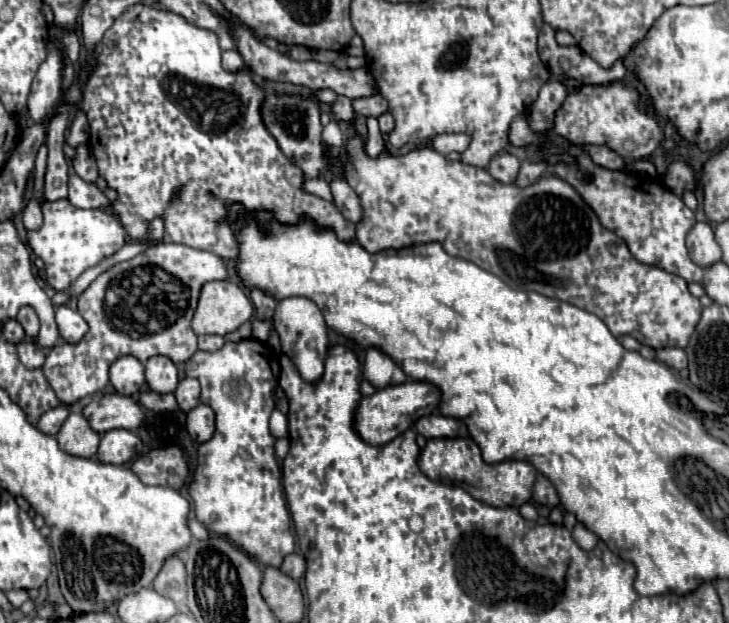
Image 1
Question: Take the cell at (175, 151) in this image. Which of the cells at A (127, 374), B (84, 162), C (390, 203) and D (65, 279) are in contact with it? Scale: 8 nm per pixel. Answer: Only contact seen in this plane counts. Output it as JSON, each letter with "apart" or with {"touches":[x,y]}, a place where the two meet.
{"A":"apart","B":{"touches":[93,158]},"C":{"touches":[276,140]},"D":{"touches":[120,224]}}

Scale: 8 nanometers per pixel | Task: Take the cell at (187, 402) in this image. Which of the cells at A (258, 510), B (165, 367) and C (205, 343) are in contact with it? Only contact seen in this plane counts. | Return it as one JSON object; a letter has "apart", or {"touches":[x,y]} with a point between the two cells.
{"A":{"touches":[198,383]},"B":{"touches":[177,384]},"C":"apart"}

